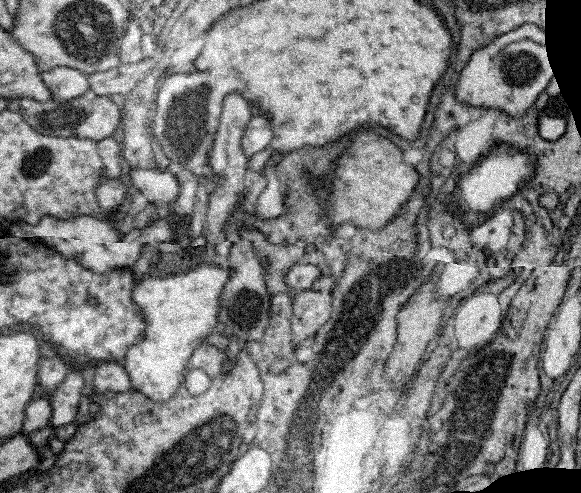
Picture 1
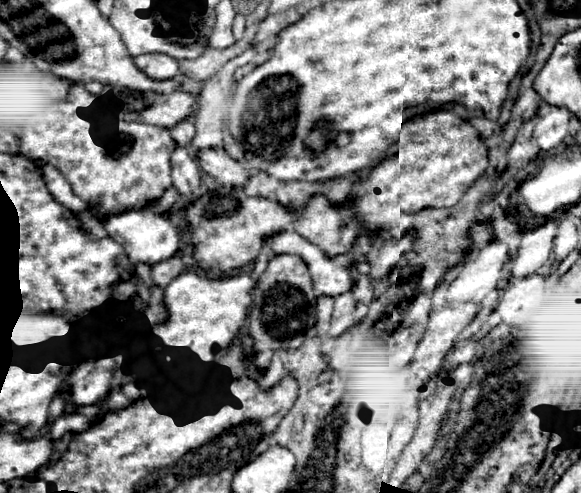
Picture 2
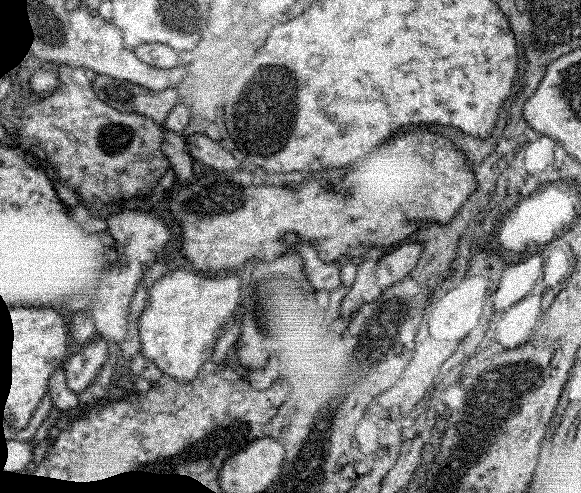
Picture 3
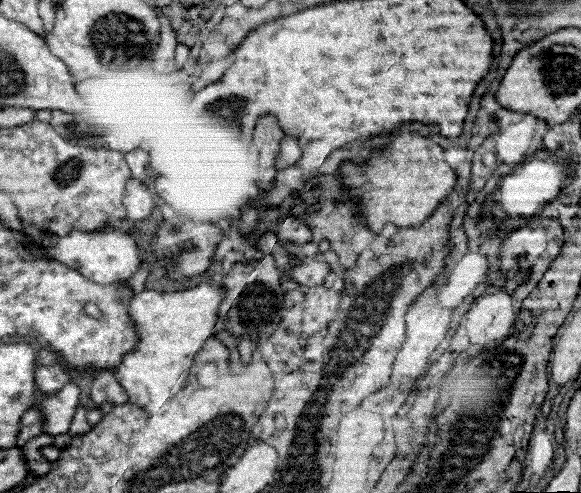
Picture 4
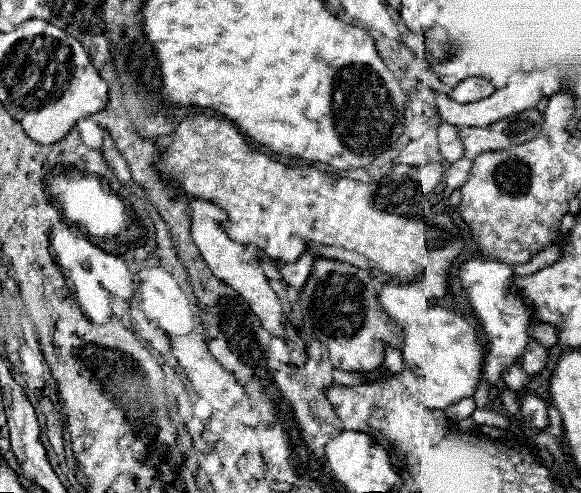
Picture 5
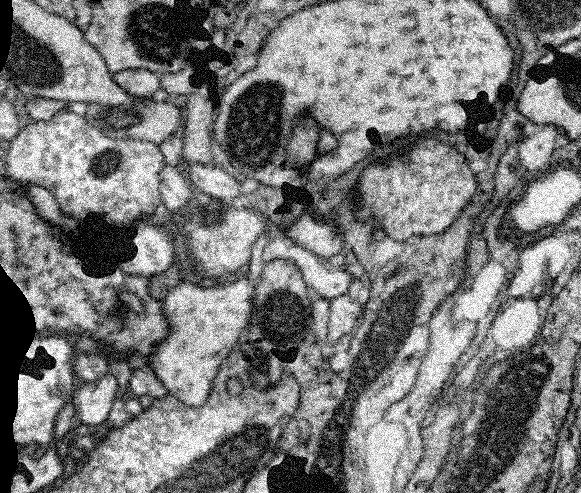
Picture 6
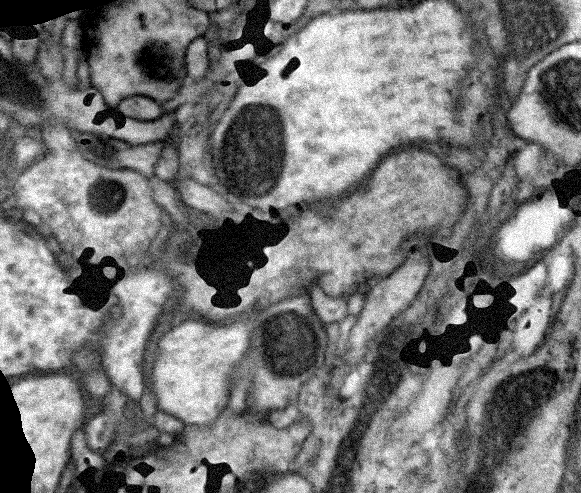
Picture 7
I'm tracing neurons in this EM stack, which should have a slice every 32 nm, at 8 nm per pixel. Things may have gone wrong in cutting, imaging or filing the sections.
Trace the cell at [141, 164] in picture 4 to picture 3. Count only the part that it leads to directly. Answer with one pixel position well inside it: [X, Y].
[177, 121]

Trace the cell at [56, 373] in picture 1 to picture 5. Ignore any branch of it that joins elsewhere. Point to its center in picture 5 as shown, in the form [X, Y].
[534, 360]

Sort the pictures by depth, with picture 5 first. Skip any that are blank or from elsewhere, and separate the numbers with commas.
5, 7, 3, 2, 6, 4, 1

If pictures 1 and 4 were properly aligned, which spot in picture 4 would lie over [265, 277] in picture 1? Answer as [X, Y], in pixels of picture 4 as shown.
[278, 273]

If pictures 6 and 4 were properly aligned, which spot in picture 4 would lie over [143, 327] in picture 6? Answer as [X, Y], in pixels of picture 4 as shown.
[104, 336]

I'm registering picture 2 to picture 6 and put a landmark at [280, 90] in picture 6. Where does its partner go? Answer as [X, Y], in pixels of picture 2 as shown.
[298, 84]

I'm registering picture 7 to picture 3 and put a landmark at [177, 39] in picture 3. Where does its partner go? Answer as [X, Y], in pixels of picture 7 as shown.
[158, 91]

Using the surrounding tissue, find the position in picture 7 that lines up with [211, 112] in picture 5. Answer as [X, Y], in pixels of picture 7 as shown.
[402, 145]

